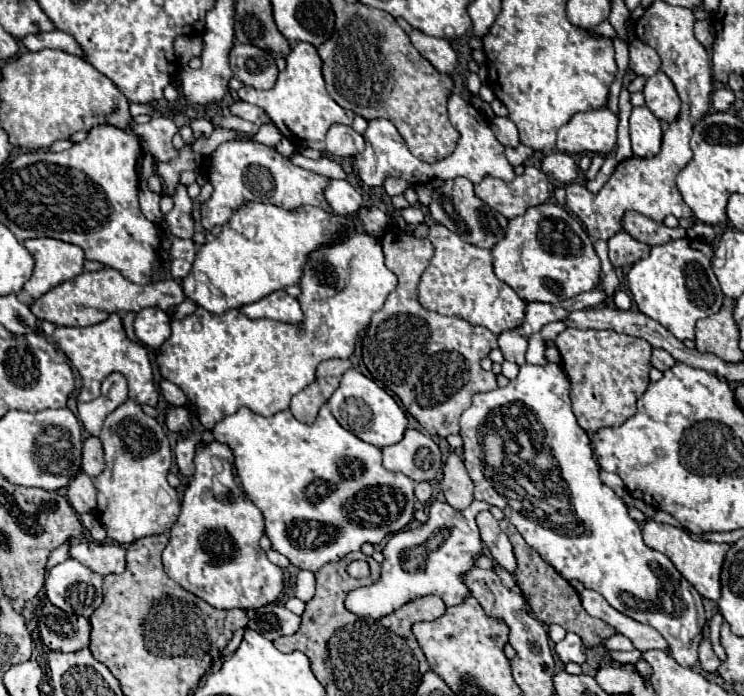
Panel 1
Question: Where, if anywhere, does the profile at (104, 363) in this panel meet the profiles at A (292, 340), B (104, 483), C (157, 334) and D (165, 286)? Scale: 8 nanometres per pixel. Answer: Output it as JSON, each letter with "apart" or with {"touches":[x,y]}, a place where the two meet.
{"A":{"touches":[153,364]},"B":{"touches":[136,400]},"C":{"touches":[144,345]},"D":{"touches":[90,324]}}

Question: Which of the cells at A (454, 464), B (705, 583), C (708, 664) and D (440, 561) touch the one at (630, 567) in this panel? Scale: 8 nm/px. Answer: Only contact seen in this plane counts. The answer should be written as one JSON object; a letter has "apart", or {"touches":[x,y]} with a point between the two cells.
{"A":{"touches":[468,474]},"B":{"touches":[671,562]},"C":{"touches":[698,648]},"D":{"touches":[483,500]}}

